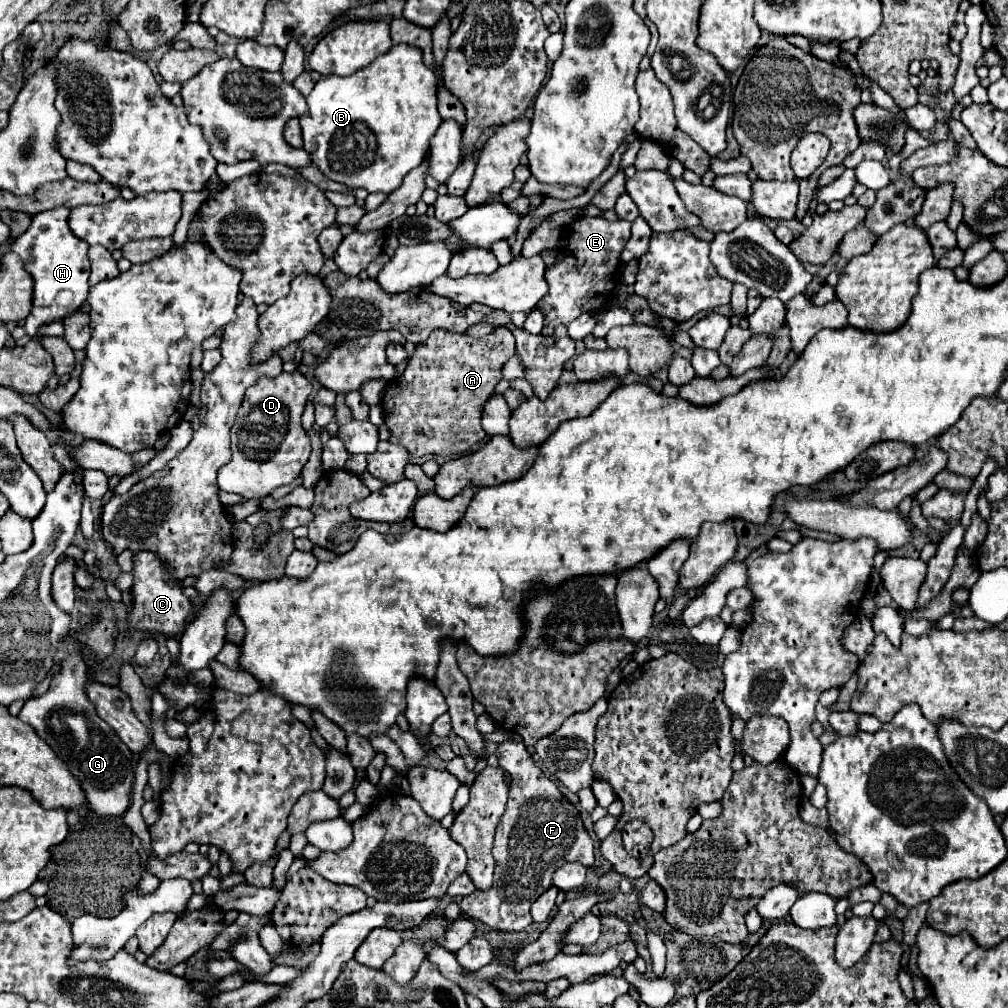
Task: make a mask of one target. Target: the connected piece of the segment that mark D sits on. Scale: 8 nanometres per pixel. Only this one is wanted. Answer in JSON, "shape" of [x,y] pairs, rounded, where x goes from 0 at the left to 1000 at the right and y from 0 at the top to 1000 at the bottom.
{"shape":[[[280,369],[274,375],[258,375],[252,383],[246,385],[244,395],[236,407],[234,419],[230,423],[230,456],[216,466],[216,482],[222,488],[232,488],[242,494],[260,494],[266,492],[270,486],[292,478],[300,462],[306,458],[310,442],[308,431],[300,425],[300,409],[310,389],[308,377],[298,369]]]}

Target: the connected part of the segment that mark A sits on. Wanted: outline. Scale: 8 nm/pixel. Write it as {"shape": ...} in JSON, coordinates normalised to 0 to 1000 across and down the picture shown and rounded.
{"shape":[[[494,323],[480,335],[466,335],[464,331],[448,331],[442,327],[431,327],[427,335],[413,343],[411,353],[405,357],[405,365],[401,371],[391,375],[383,385],[379,395],[379,405],[383,413],[383,421],[389,429],[387,438],[403,442],[409,452],[448,452],[448,450],[464,450],[476,444],[482,435],[482,429],[476,421],[478,403],[490,391],[490,383],[494,381],[496,365],[510,353],[510,333],[504,325]]]}

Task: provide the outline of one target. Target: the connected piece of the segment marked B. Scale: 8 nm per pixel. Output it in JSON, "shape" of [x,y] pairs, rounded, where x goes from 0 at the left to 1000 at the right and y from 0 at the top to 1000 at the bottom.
{"shape":[[[405,44],[389,46],[383,54],[375,56],[369,63],[349,75],[319,75],[304,101],[308,107],[298,115],[298,125],[302,149],[308,151],[310,161],[323,177],[365,190],[391,190],[401,175],[419,163],[425,153],[425,139],[438,121],[435,113],[433,75],[423,63],[419,63],[419,50],[407,48]]]}

